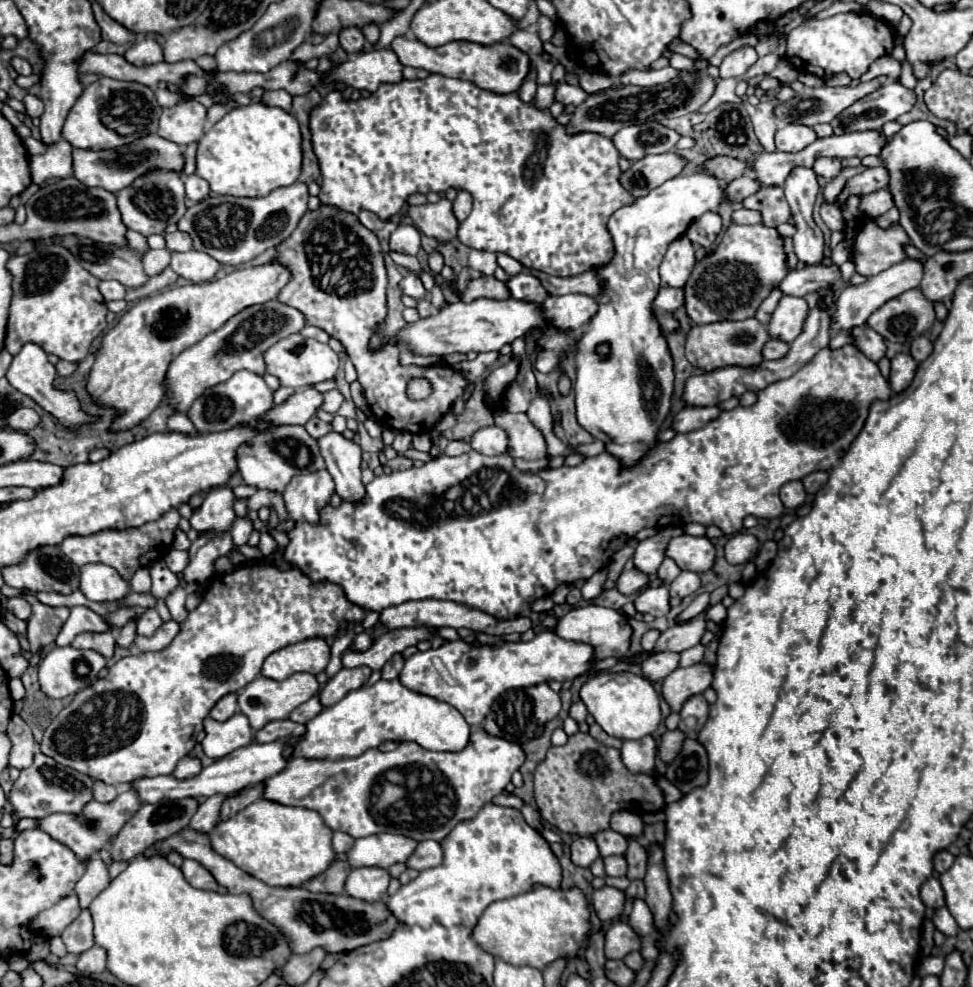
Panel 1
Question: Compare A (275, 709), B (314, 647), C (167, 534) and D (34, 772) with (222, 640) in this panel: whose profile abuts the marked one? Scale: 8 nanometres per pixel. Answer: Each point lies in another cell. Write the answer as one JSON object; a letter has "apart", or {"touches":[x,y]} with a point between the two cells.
{"A":{"touches":[248,683]},"B":{"touches":[284,647]},"C":"apart","D":{"touches":[75,769]}}

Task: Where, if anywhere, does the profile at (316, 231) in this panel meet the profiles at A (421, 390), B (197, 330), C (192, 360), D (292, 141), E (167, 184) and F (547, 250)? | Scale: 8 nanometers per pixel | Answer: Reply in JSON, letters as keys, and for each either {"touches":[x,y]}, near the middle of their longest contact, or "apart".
{"A":{"touches":[415,380]},"B":{"touches":[290,273]},"C":{"touches":[295,307]},"D":"apart","E":"apart","F":{"touches":[339,209]}}

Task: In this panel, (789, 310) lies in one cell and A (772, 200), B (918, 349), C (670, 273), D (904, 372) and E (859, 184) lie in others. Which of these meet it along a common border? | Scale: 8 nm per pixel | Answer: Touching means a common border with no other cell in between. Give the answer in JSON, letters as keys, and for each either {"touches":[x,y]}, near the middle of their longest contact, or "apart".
{"A":"apart","B":"apart","C":"apart","D":"apart","E":"apart"}

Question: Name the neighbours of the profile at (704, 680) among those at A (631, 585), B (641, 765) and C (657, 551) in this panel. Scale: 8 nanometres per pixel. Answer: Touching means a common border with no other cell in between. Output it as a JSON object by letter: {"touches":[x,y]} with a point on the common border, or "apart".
{"A":"apart","B":"apart","C":"apart"}

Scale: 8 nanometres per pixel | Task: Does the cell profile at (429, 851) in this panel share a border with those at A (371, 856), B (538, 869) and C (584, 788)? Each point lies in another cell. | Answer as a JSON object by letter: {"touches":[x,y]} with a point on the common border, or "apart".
{"A":{"touches":[412,852]},"B":{"touches":[436,865]},"C":"apart"}

